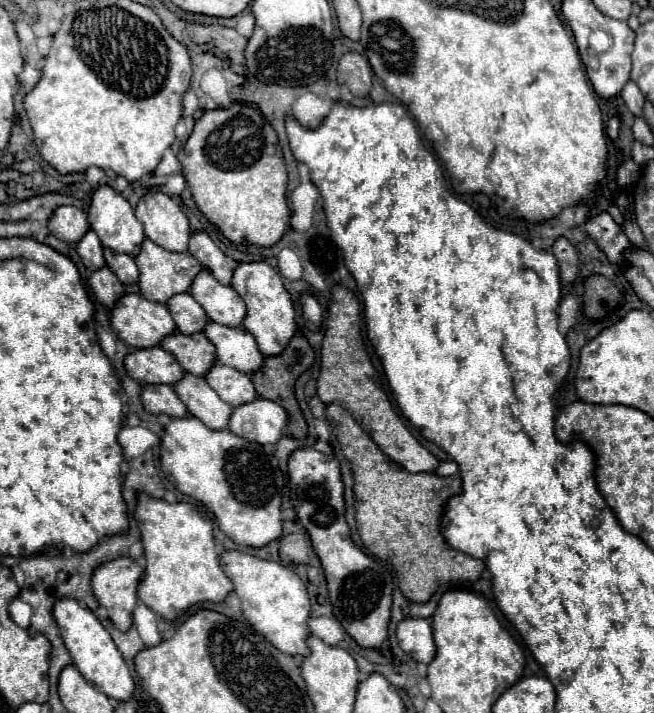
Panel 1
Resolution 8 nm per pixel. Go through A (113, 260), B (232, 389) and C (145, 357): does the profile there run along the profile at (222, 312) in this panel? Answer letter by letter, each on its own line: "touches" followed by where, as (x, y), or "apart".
A: apart
B: apart
C: apart

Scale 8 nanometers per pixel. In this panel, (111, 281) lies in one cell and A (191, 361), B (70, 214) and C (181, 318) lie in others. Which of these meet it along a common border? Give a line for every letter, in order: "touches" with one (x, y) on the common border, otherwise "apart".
A: apart
B: apart
C: apart

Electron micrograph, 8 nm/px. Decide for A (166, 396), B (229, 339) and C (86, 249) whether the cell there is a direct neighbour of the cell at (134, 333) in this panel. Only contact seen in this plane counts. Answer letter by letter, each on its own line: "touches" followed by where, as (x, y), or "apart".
A: apart
B: apart
C: apart

